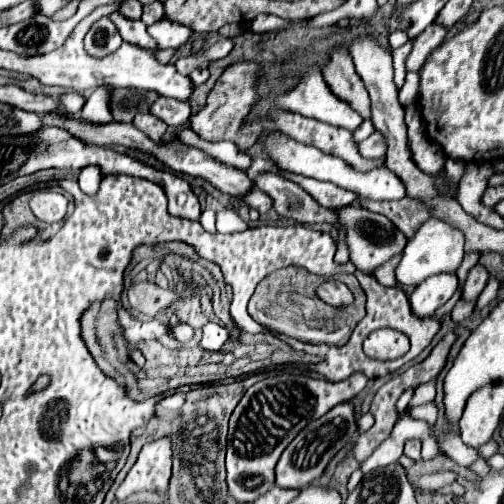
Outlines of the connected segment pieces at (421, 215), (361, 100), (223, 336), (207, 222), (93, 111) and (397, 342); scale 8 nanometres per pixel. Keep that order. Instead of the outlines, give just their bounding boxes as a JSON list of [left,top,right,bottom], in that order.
[[360,196,430,238],[322,44,370,120],[200,322,230,350],[198,210,216,234],[78,88,110,124],[363,328,410,361]]

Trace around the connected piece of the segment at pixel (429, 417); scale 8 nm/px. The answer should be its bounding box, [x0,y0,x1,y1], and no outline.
[410,401,438,425]

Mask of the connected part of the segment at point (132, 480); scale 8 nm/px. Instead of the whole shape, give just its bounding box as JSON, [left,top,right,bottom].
[116,438,172,500]

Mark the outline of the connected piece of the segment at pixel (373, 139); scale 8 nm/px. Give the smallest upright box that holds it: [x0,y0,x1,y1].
[358,132,386,160]

